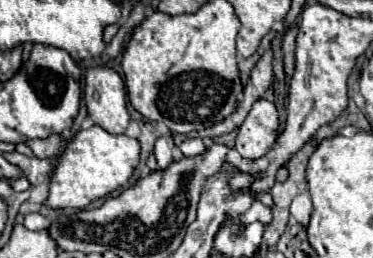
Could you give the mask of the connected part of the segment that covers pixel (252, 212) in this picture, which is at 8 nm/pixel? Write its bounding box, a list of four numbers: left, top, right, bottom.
[238,200,272,228]

